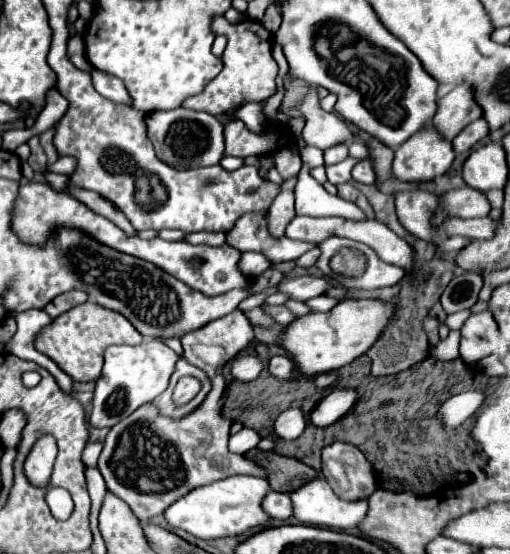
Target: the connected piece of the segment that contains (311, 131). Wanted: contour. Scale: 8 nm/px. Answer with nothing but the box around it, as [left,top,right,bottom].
[296,86,352,150]

